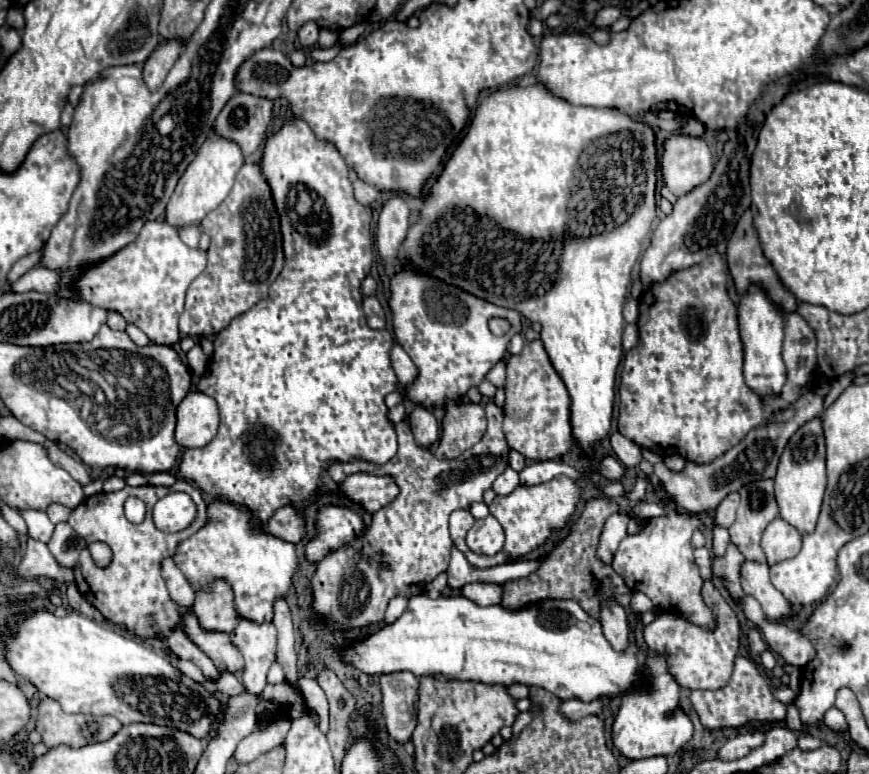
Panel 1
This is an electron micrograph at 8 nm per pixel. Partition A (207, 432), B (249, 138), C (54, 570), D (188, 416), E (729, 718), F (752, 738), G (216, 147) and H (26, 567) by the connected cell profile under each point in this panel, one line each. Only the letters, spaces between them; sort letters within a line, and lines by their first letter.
A D
B
C H
E
F
G

